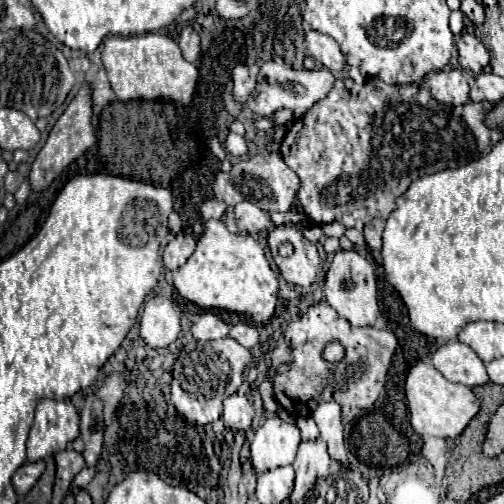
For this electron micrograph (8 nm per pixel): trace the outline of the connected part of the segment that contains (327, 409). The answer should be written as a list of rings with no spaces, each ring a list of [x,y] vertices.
[[[336,400],[320,402],[312,412],[312,418],[320,428],[322,440],[328,444],[328,454],[332,454],[332,458],[336,458],[342,464],[348,464],[346,446],[342,440],[342,432],[344,432],[342,406]]]

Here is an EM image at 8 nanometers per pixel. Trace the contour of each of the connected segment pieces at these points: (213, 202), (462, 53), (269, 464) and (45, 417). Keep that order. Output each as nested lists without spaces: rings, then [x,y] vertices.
[[[215,198],[204,202],[200,206],[200,213],[204,221],[207,221],[209,219],[219,220],[224,215],[225,210],[226,204]]]
[[[464,32],[457,43],[458,62],[464,70],[472,70],[474,74],[482,74],[484,70],[488,70],[488,62],[490,62],[490,54],[486,50],[486,46],[470,32]]]
[[[278,416],[268,418],[250,444],[250,458],[256,470],[272,470],[294,462],[300,444],[300,430],[292,422],[284,422]]]
[[[40,400],[26,444],[28,460],[36,462],[50,454],[62,452],[68,442],[78,438],[78,426],[80,416],[70,400]]]

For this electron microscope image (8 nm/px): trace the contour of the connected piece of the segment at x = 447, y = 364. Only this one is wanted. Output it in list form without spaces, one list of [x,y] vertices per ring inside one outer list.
[[[450,342],[440,346],[432,356],[432,364],[450,382],[458,382],[470,388],[488,382],[484,362],[470,346],[464,346],[462,342]]]

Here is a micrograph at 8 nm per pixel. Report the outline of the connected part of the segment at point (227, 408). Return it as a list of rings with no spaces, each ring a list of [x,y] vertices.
[[[240,392],[228,396],[224,400],[222,418],[224,418],[224,424],[232,430],[248,430],[250,424],[252,424],[252,418],[254,418],[252,402]]]

